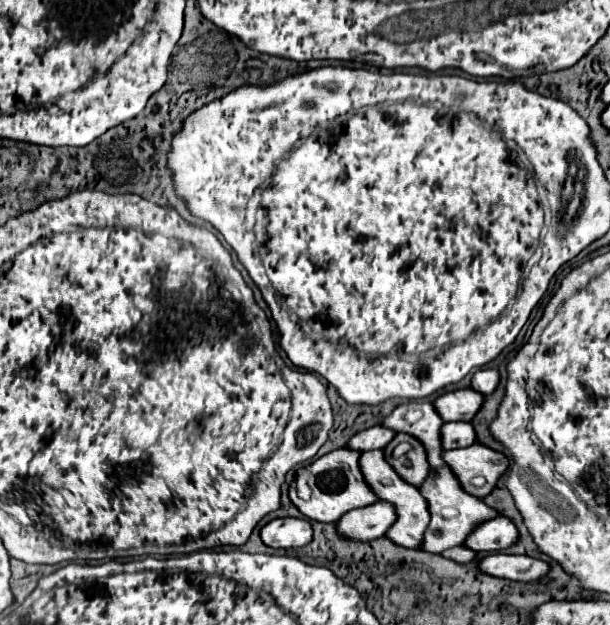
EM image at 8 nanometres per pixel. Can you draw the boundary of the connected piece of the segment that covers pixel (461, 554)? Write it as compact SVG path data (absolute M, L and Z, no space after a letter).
M460 544L460 546L454 546L454 548L450 548L450 550L444 550L442 556L450 558L450 560L456 560L456 562L470 562L470 560L476 558L476 552L470 550L468 546Z

